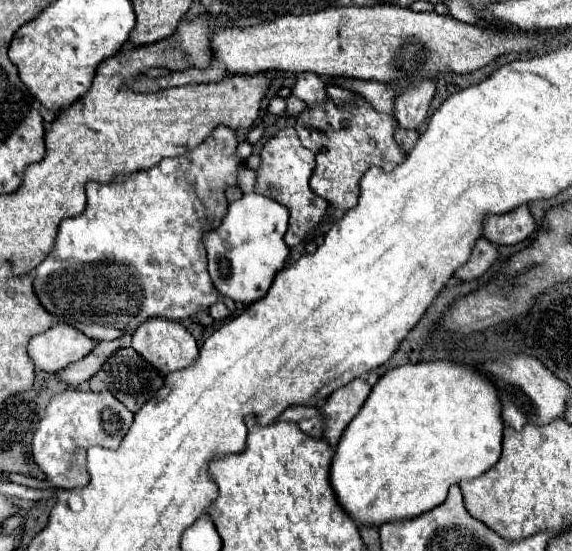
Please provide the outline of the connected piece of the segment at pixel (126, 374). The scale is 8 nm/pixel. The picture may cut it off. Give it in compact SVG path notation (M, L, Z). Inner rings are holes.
M123 348L117 354L113 354L103 368L89 380L89 388L93 392L101 392L101 388L107 388L119 402L123 402L131 412L137 412L149 398L155 396L155 392L163 386L163 378L157 370L153 370L133 348Z

